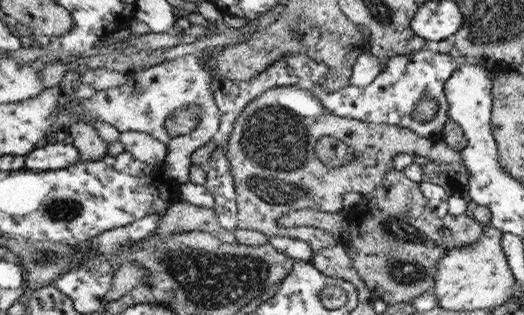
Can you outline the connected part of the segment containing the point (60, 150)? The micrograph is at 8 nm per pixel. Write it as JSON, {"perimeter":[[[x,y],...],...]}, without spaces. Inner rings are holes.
{"perimeter":[[[59,140],[47,147],[38,147],[27,156],[26,169],[38,172],[62,170],[78,164],[82,160],[82,150],[74,143],[65,144]]]}

